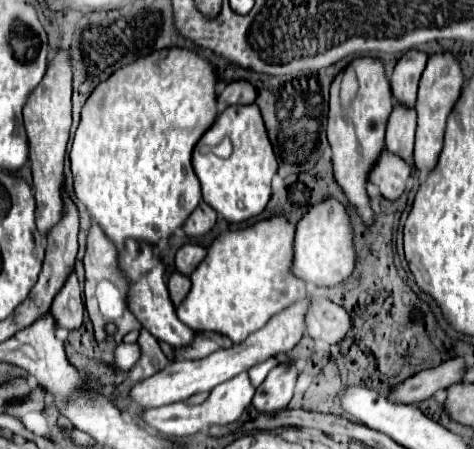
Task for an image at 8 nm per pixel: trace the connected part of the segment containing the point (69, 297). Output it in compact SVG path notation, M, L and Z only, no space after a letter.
M75 272L69 276L67 284L61 288L59 296L55 296L51 304L51 314L55 318L55 324L65 328L65 330L77 330L83 324L83 300L81 300L81 290L77 284Z

